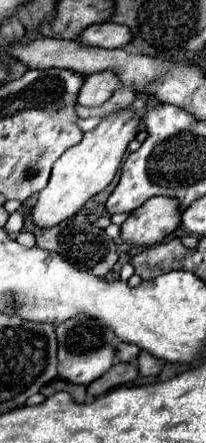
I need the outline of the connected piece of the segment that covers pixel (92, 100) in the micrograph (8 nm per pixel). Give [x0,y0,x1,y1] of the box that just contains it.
[79,72,119,106]

